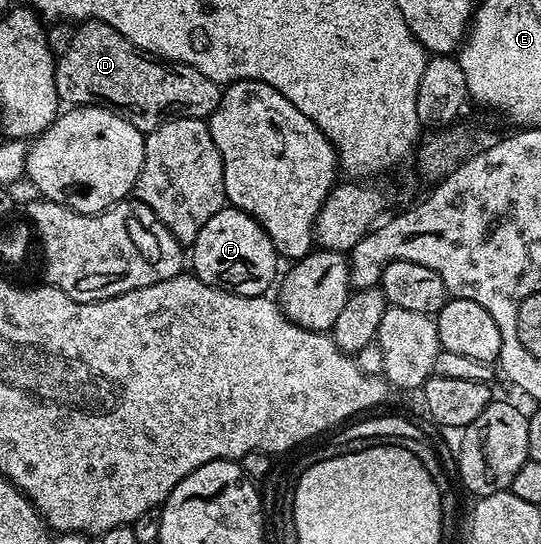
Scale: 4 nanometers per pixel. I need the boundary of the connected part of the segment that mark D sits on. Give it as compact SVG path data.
M83 21L68 51L57 58L54 82L63 106L99 105L118 113L141 133L151 133L172 117L209 118L222 98L219 82L179 61L164 61L138 49L103 21Z

